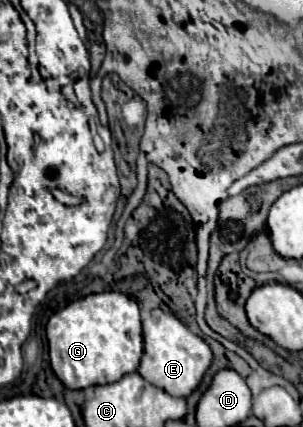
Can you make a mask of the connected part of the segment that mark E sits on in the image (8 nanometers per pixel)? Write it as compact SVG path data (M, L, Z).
M155 309L143 317L143 341L145 351L137 373L141 373L145 381L167 391L173 397L189 397L199 387L203 375L213 361L209 345L201 337L193 335L189 327L183 325L175 315L161 309Z

